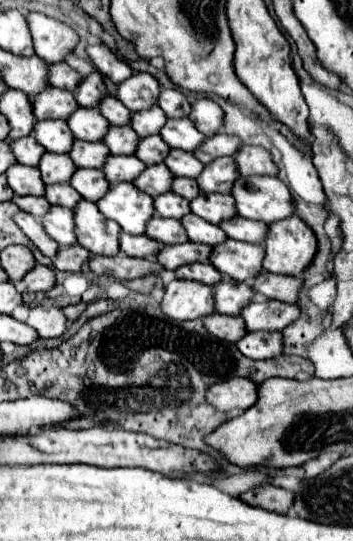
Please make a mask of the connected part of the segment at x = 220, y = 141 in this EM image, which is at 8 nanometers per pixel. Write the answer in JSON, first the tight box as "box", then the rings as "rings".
{"box":[193,133,241,165],"rings":[[[217,133],[217,135],[205,139],[205,143],[193,155],[201,163],[209,165],[217,157],[233,155],[233,151],[237,151],[237,147],[241,147],[241,139],[239,137],[233,137],[233,135],[227,135],[227,133]]]}

